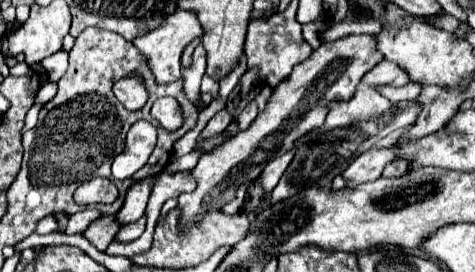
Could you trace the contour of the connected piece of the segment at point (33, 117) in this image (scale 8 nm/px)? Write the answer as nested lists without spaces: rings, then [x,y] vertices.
[[[37,103],[34,104],[31,109],[28,111],[26,117],[25,117],[25,123],[24,127],[22,129],[22,134],[30,129],[32,127],[36,126],[36,123],[38,121],[38,115],[41,110],[41,108],[44,106],[45,103]]]

